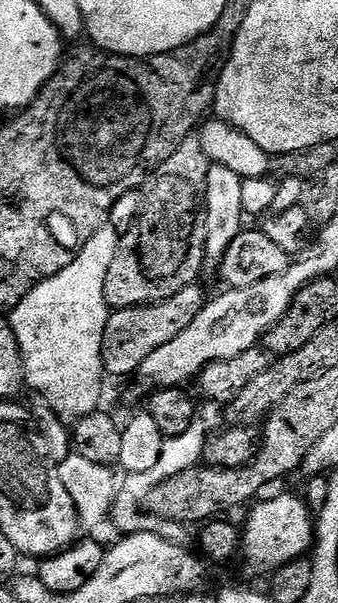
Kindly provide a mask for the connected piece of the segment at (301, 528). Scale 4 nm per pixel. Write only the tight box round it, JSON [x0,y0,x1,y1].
[242,494,314,572]

